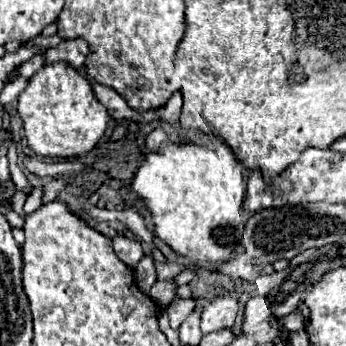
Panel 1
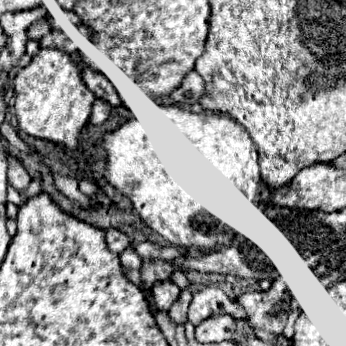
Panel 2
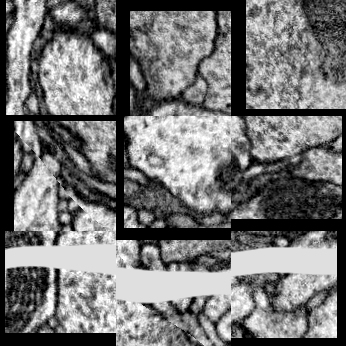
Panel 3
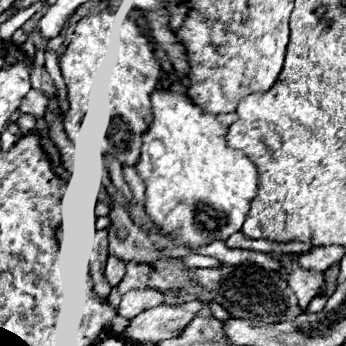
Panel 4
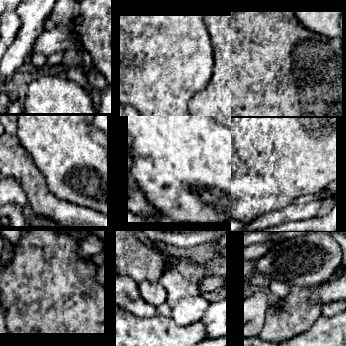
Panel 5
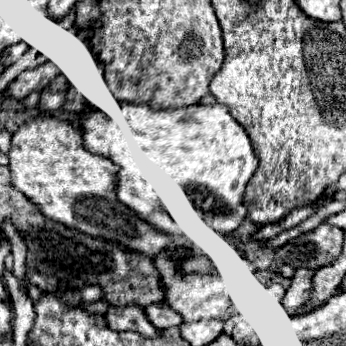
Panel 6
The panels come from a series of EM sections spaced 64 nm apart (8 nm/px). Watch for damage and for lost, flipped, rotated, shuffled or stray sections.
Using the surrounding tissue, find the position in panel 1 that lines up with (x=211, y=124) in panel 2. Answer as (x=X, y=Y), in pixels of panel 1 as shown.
(x=192, y=150)

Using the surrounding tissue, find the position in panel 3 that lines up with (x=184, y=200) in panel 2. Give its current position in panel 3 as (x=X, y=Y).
(x=211, y=163)

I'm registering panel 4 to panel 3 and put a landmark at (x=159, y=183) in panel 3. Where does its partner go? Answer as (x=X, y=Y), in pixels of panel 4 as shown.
(x=140, y=185)

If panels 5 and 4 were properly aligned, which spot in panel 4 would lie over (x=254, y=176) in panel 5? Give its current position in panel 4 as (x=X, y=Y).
(x=275, y=205)

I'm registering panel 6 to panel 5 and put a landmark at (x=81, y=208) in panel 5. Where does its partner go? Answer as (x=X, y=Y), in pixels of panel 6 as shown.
(x=88, y=235)

